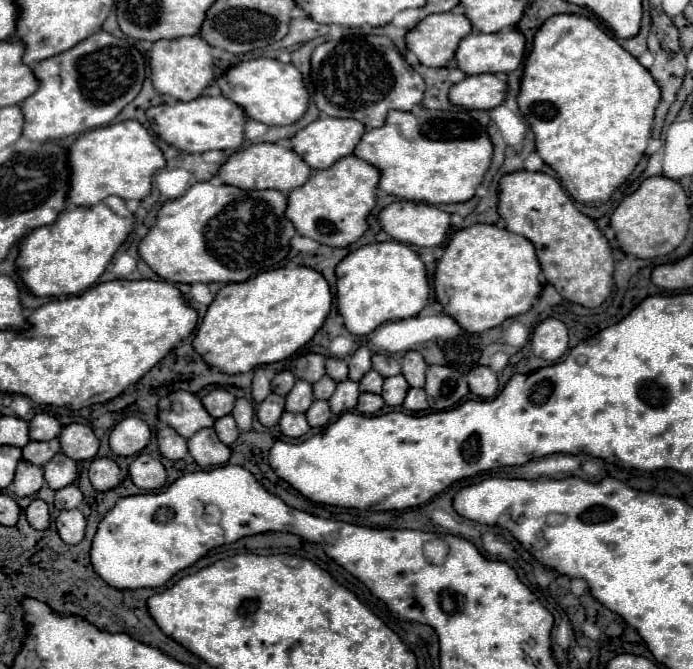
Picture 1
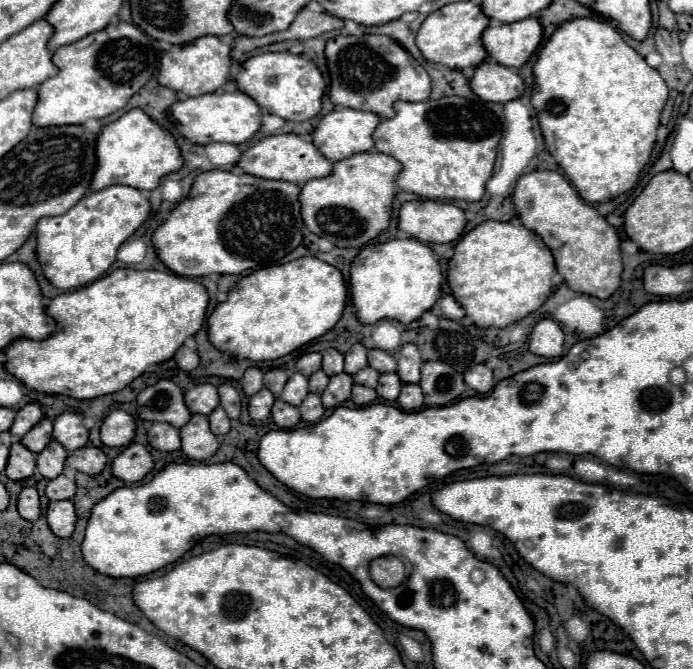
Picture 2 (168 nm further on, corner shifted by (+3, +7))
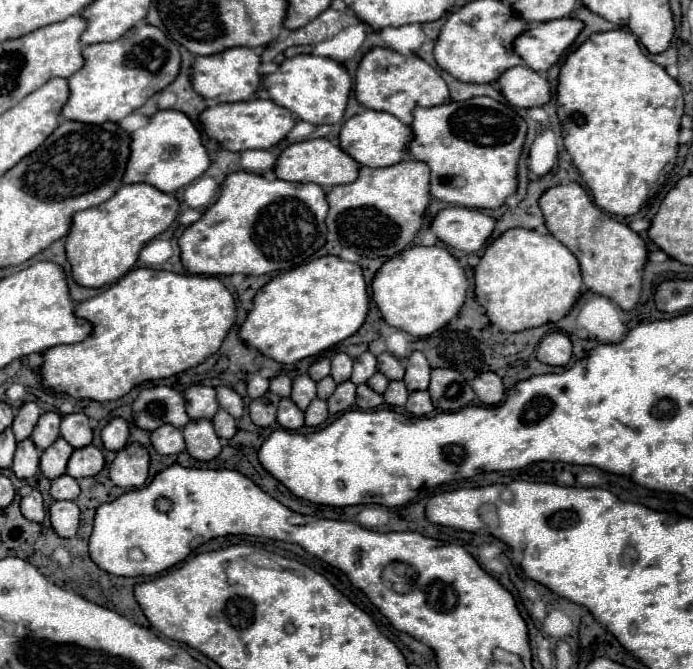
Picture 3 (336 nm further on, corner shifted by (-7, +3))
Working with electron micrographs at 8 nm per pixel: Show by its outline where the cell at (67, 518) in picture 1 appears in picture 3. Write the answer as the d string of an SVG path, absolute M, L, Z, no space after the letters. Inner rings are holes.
M54 501L50 507L50 521L60 537L74 537L78 531L80 509L74 501Z

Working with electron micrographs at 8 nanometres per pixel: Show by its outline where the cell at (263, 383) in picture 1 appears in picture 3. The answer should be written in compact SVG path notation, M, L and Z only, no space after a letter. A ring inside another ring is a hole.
M254 373L252 379L248 381L248 395L256 399L262 397L266 391L268 391L268 379L264 379L260 373Z

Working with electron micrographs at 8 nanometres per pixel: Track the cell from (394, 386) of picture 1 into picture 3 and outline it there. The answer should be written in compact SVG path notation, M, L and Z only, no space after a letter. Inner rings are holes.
M390 381L386 393L384 393L384 401L388 405L406 405L408 399L408 389L404 385L404 381Z

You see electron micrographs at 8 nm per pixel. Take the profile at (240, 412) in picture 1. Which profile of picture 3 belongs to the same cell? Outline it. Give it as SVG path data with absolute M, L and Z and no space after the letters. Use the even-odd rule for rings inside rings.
M216 387L216 393L218 393L218 403L224 411L228 411L232 417L240 419L242 413L244 413L244 403L240 399L240 395L230 389L230 387Z

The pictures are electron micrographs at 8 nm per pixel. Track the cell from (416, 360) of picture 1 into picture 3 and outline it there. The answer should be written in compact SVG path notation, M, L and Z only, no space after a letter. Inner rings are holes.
M414 351L414 353L406 359L404 365L406 365L404 383L406 383L408 391L422 391L422 389L428 389L432 367L428 365L424 353Z

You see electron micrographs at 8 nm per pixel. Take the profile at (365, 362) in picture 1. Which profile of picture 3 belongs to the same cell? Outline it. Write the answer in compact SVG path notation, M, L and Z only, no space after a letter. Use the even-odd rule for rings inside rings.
M366 351L354 359L354 373L352 373L350 381L356 385L366 383L374 373L376 373L376 357L370 351Z

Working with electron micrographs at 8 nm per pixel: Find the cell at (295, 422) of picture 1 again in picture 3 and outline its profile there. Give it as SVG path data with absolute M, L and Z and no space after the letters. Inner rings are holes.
M282 399L278 407L278 423L284 429L300 429L304 425L304 413L292 403L292 399Z

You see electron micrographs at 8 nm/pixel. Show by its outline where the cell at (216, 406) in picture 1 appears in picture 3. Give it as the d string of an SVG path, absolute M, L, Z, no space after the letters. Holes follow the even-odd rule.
M192 385L186 393L186 411L192 419L212 419L218 411L216 389L206 385Z

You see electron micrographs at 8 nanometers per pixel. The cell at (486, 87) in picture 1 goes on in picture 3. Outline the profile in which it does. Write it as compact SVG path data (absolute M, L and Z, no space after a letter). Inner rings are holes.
M526 65L512 67L510 71L504 71L498 79L502 97L512 107L542 107L550 101L550 85L544 75L538 75L536 71L528 69Z

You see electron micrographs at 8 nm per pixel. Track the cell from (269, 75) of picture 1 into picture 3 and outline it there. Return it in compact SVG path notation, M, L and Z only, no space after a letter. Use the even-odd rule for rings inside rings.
M296 55L286 59L276 73L264 75L262 85L268 89L270 99L292 111L300 121L308 121L312 125L320 123L338 123L344 117L346 101L352 89L350 75L346 69L328 57L314 57L314 55Z

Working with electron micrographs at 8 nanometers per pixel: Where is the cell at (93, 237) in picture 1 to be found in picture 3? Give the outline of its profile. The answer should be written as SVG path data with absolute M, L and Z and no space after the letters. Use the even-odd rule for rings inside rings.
M134 183L122 185L108 201L72 215L66 235L66 257L72 267L72 279L82 287L104 287L126 275L140 249L158 233L166 231L178 215L178 199L162 193L152 185Z

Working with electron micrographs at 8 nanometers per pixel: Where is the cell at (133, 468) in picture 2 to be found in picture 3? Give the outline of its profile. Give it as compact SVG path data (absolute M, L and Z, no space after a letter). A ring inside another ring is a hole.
M130 443L122 451L118 451L116 459L110 465L110 479L118 487L142 487L148 479L150 471L150 455L148 449Z

